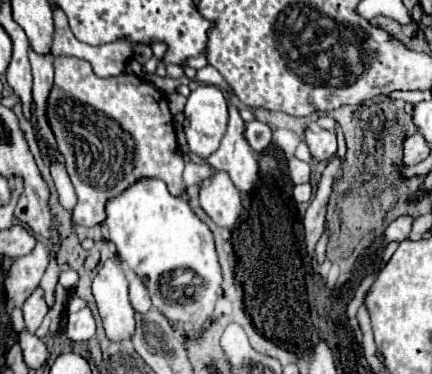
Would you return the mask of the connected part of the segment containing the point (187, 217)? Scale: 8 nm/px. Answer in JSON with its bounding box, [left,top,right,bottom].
[106,179,222,331]

